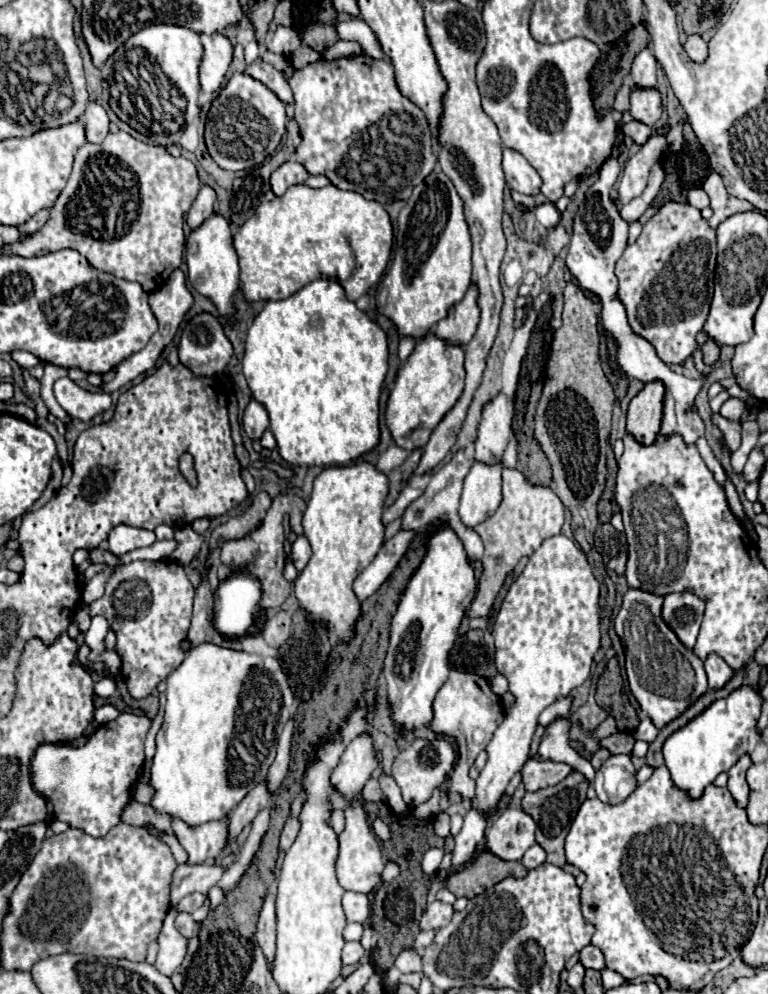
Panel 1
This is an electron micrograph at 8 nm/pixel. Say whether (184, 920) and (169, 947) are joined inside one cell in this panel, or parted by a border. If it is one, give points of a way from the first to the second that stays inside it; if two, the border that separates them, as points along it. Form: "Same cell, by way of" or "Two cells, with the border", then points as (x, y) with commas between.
Two cells, with the border (175, 916), (175, 927), (178, 929), (178, 932), (184, 938), (186, 938), (187, 941)

